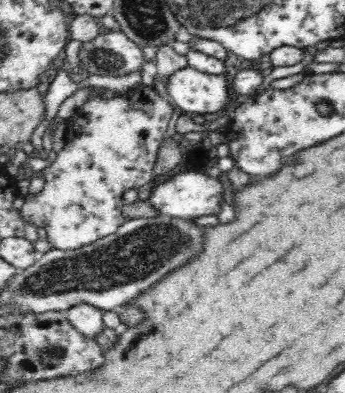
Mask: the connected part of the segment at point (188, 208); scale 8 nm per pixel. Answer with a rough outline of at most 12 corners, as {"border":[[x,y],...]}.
{"border":[[191,170],[154,186],[158,214],[187,221],[220,214],[224,188]]}

